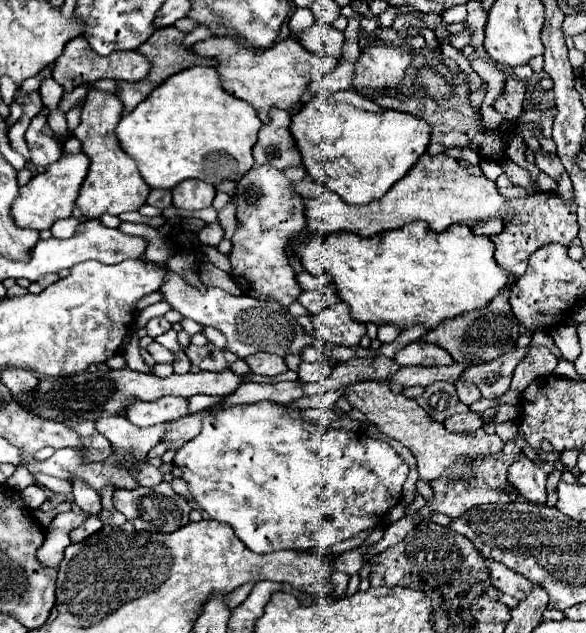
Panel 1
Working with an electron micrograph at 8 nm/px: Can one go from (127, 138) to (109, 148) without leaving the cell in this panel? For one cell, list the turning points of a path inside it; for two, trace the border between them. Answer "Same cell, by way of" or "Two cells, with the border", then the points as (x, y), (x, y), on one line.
Two cells, with the border (123, 115), (115, 129), (118, 144), (120, 144), (122, 150), (130, 158), (134, 159), (142, 178), (144, 178), (144, 182), (151, 189)

